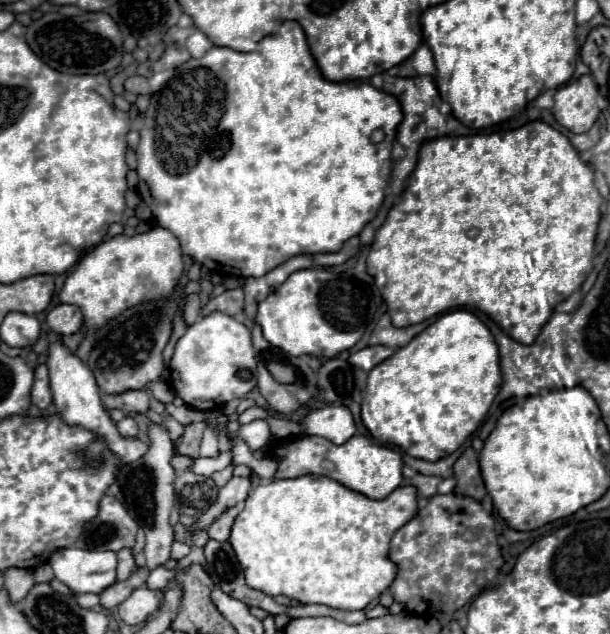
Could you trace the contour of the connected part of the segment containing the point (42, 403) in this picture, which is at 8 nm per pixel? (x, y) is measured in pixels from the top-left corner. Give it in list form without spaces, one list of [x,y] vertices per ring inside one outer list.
[[[38,365],[36,371],[34,371],[32,403],[42,411],[52,403],[52,391],[50,391],[50,385],[48,385],[48,367],[46,365]]]

